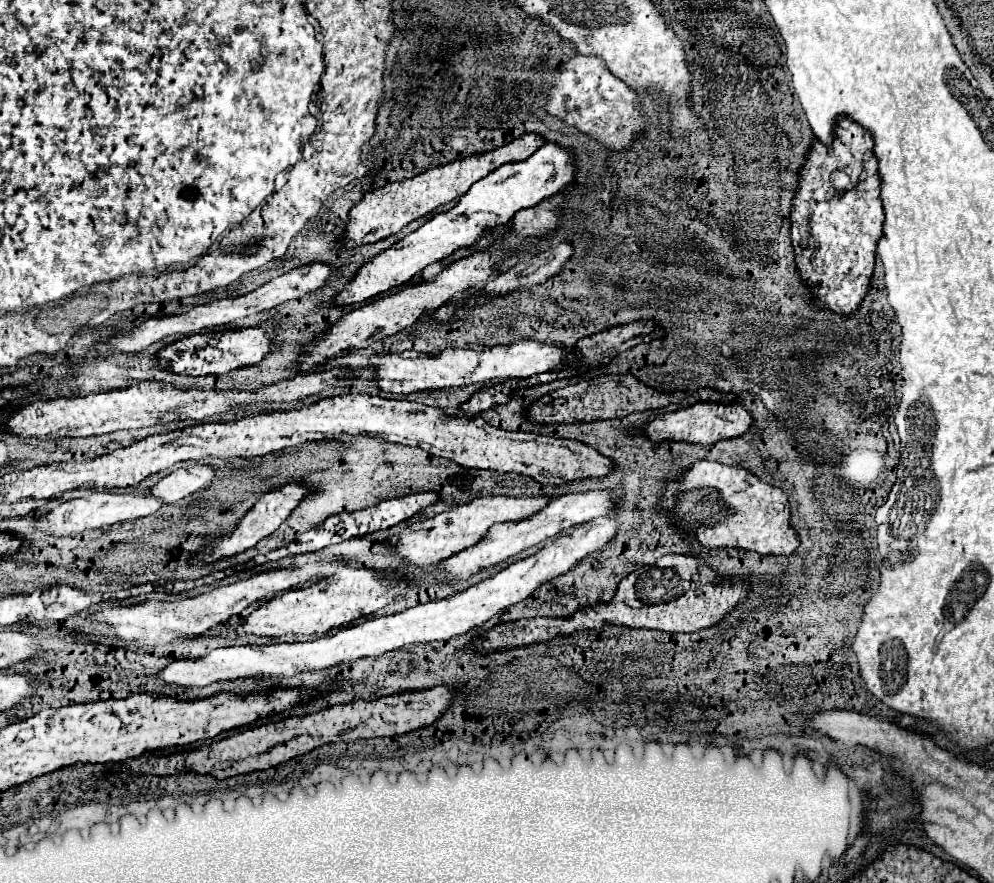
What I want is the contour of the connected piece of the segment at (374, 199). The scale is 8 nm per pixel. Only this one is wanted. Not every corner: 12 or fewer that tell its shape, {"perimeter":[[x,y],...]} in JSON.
{"perimeter":[[542,145],[500,149],[368,191],[348,213],[340,249],[376,243],[462,197],[500,165]]}

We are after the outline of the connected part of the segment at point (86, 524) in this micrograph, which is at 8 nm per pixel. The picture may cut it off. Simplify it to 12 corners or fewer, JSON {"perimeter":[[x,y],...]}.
{"perimeter":[[96,491],[36,521],[48,537],[154,515],[148,493]]}

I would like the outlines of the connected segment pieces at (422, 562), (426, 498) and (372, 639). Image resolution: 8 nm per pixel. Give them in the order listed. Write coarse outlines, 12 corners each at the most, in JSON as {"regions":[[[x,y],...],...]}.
{"regions":[[[478,497],[388,537],[428,569],[492,525],[538,513],[548,497]],[[422,491],[338,513],[310,529],[308,551],[388,529],[440,499]],[[600,517],[446,599],[306,643],[234,645],[158,679],[294,677],[482,627],[618,533]]]}

